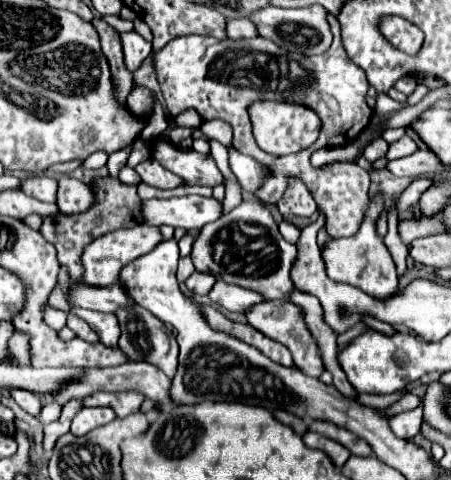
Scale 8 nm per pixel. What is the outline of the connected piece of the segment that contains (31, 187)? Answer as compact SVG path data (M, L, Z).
M33 176L27 180L21 180L21 190L35 200L41 202L55 202L57 198L57 180L47 176Z

